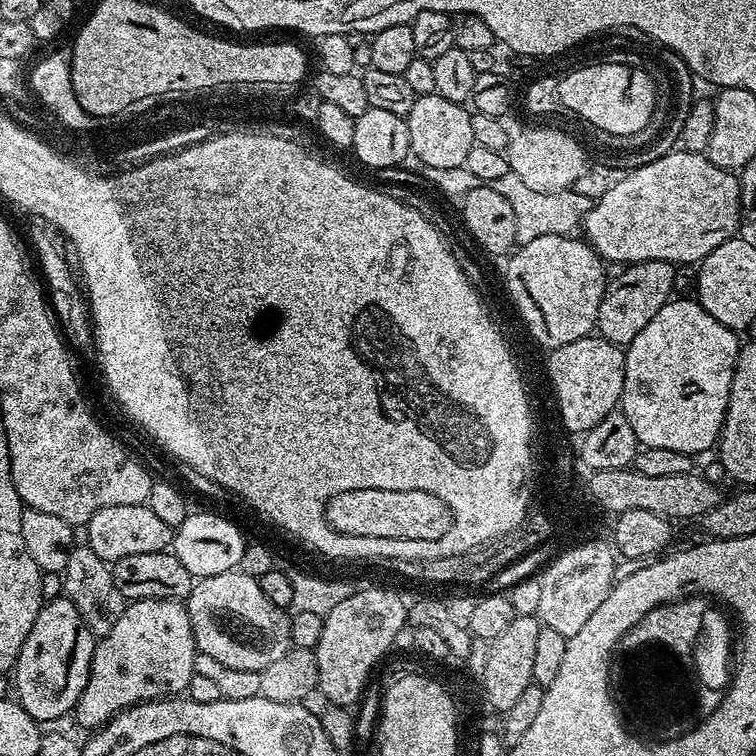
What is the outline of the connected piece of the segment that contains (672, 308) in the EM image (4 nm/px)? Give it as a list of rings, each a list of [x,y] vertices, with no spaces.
[[[673,298],[662,306],[662,310],[658,310],[658,314],[654,314],[654,318],[650,318],[650,322],[646,322],[646,327],[642,330],[642,334],[638,334],[638,338],[634,338],[626,345],[624,354],[624,389],[620,395],[618,408],[619,411],[626,414],[626,419],[629,420],[630,426],[634,426],[634,434],[641,446],[646,448],[662,446],[662,450],[678,450],[679,452],[697,454],[696,452],[704,452],[711,444],[713,447],[719,441],[720,427],[724,425],[724,415],[728,409],[730,386],[734,378],[734,366],[742,347],[742,340],[739,340],[736,336],[739,335],[733,329],[722,326],[722,322],[718,322],[718,318],[714,318],[695,299],[679,300],[679,298]]]

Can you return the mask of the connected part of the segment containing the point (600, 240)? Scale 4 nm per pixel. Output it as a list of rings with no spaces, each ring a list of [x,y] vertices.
[[[671,150],[664,156],[659,157],[656,161],[650,162],[648,165],[638,166],[631,171],[625,171],[620,176],[621,180],[617,184],[612,184],[598,199],[593,203],[592,208],[586,214],[582,225],[583,235],[586,237],[587,243],[596,249],[596,253],[600,255],[600,259],[605,262],[614,264],[630,265],[638,262],[650,262],[651,260],[661,260],[662,262],[670,262],[674,266],[680,264],[692,264],[709,256],[718,245],[727,240],[733,239],[737,235],[736,227],[740,224],[740,216],[742,217],[742,209],[740,207],[740,181],[735,171],[719,168],[714,166],[714,162],[710,162],[707,155],[698,152],[681,152],[679,150]]]

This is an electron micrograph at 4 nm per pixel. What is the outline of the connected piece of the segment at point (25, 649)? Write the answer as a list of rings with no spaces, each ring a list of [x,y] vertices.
[[[67,598],[49,599],[43,605],[34,618],[34,626],[30,626],[30,634],[26,634],[26,642],[22,642],[22,650],[16,659],[14,677],[14,696],[19,704],[37,722],[44,720],[56,720],[59,716],[64,716],[75,709],[78,698],[88,681],[88,675],[92,672],[92,655],[96,649],[97,641],[94,639],[92,631],[82,622],[78,614],[78,606],[70,602]]]

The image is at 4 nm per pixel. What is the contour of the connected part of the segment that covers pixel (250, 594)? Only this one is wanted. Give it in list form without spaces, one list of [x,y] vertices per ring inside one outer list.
[[[233,570],[199,577],[186,598],[186,607],[190,614],[190,626],[194,630],[196,651],[210,654],[210,658],[222,662],[225,666],[234,666],[234,670],[254,670],[259,673],[293,647],[292,616],[285,609],[274,606],[274,602],[270,602],[270,598],[262,594],[259,579],[250,574]]]

